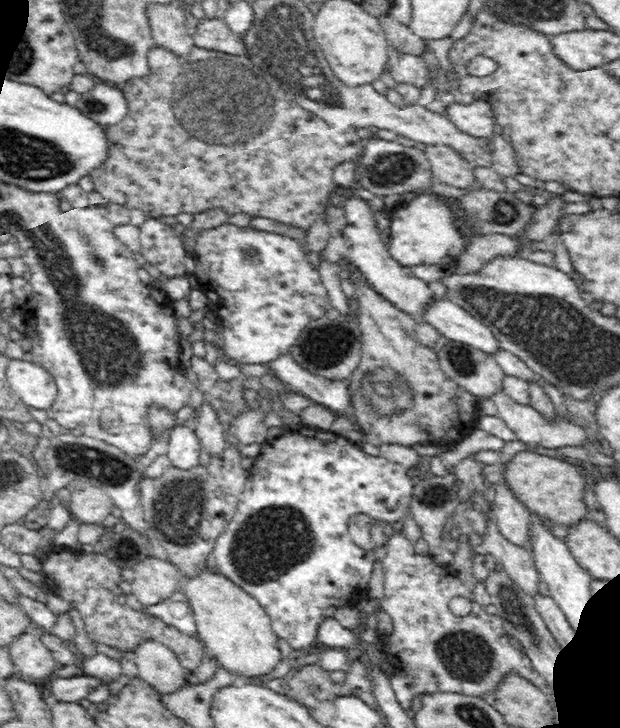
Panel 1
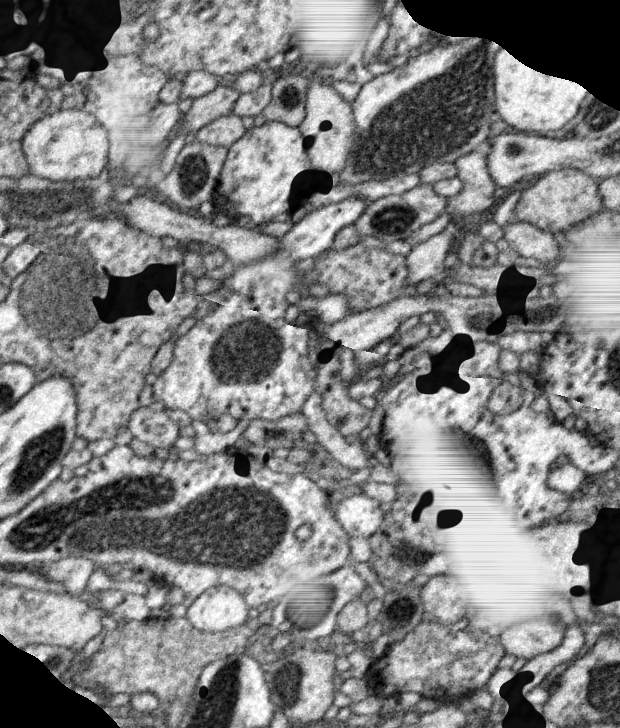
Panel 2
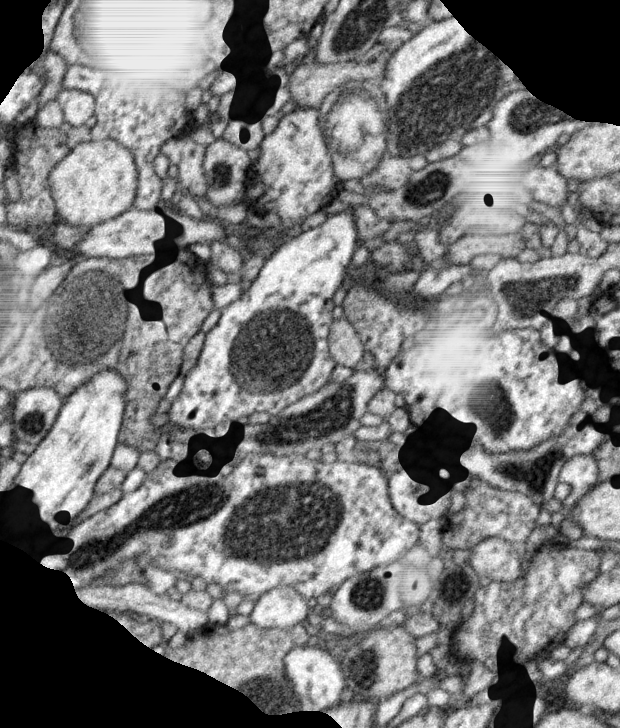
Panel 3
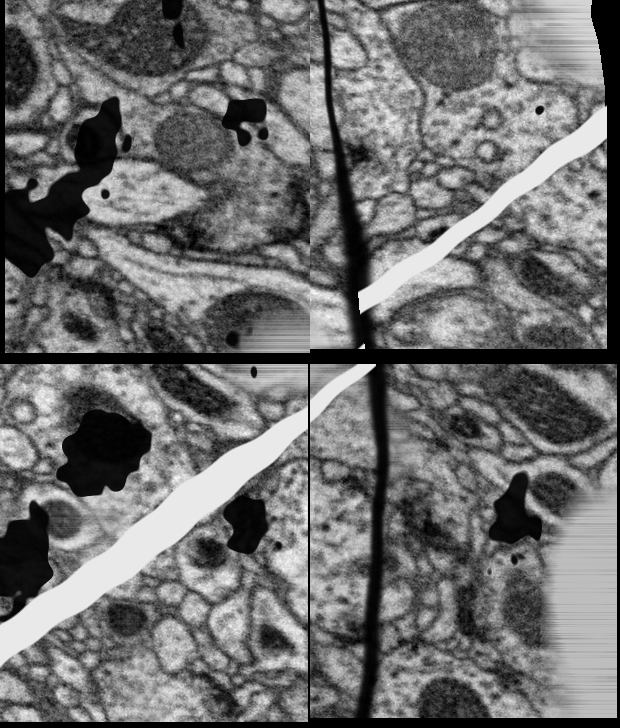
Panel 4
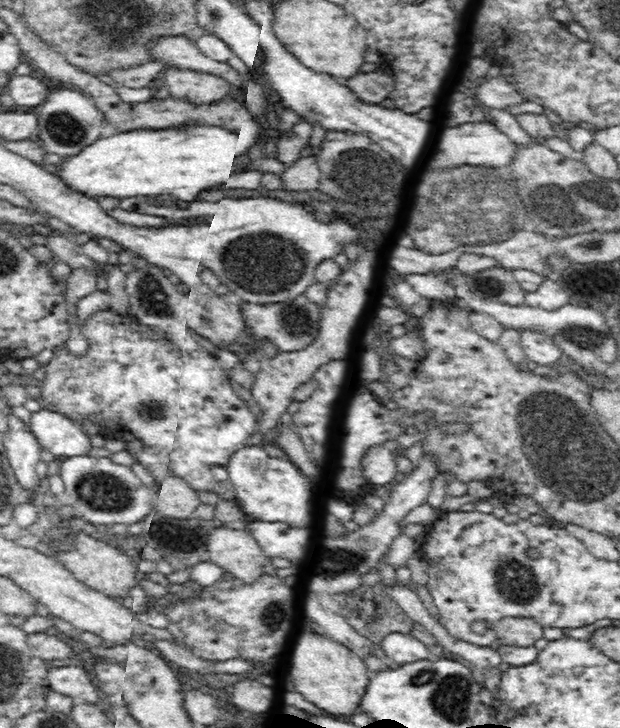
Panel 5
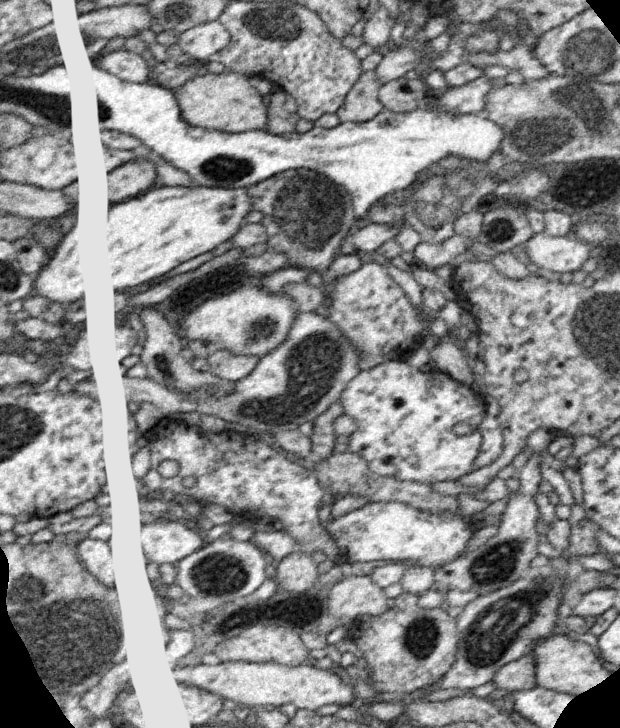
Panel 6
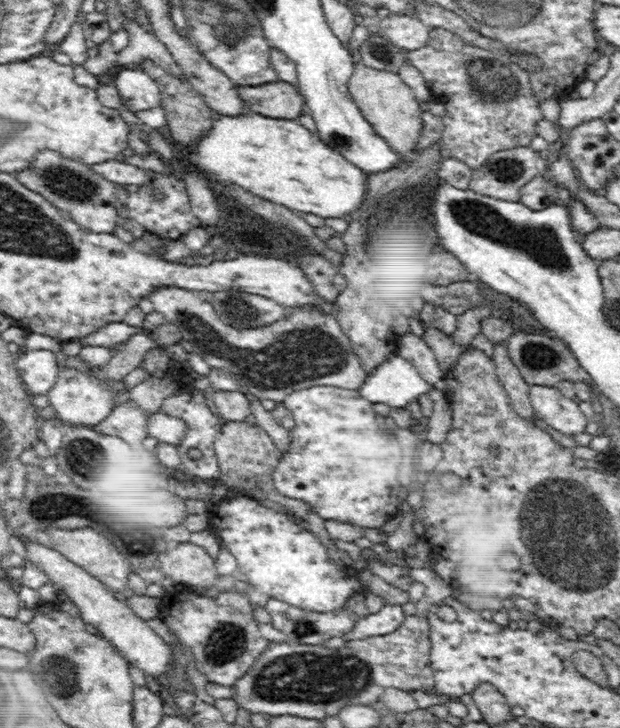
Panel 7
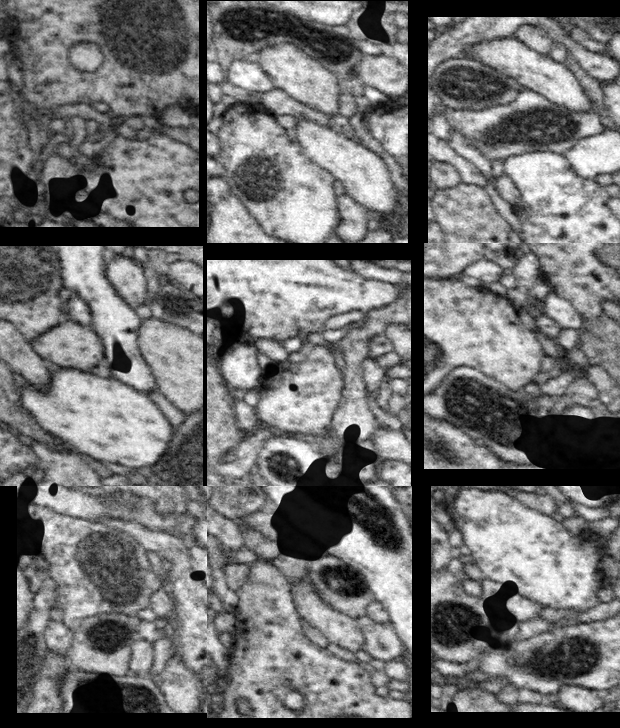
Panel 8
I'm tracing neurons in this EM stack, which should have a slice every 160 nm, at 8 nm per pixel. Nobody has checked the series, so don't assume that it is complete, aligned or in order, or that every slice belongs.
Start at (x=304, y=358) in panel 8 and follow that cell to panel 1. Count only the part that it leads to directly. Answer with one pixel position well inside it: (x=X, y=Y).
(x=34, y=384)

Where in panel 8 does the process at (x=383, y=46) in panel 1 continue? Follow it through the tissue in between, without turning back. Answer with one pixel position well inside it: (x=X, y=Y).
(x=185, y=371)

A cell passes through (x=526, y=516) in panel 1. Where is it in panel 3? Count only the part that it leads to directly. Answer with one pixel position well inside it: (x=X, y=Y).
(x=546, y=184)

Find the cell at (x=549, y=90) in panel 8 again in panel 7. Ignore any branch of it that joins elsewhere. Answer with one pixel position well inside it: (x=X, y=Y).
(x=54, y=276)

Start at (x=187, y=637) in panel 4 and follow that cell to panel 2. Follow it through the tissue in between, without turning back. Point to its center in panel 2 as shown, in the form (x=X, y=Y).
(x=446, y=597)

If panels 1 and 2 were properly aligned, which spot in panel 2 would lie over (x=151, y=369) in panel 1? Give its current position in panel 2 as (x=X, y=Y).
(x=266, y=502)

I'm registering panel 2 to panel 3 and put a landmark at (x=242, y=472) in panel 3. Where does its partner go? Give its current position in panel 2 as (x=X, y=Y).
(x=196, y=469)

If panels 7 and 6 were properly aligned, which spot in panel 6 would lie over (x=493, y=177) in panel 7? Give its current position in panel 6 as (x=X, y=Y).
(x=354, y=102)

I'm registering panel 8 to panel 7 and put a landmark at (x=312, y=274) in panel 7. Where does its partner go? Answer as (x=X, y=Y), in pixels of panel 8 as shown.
(x=533, y=48)

